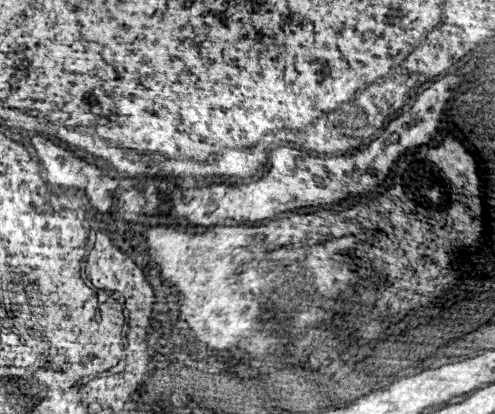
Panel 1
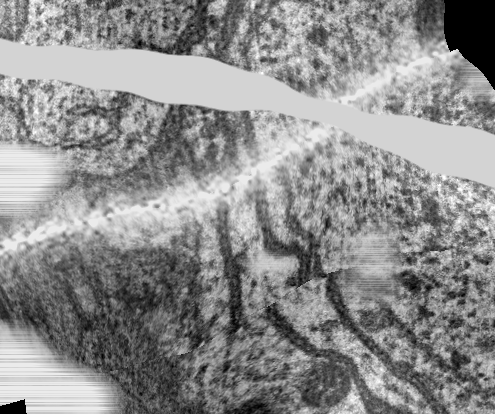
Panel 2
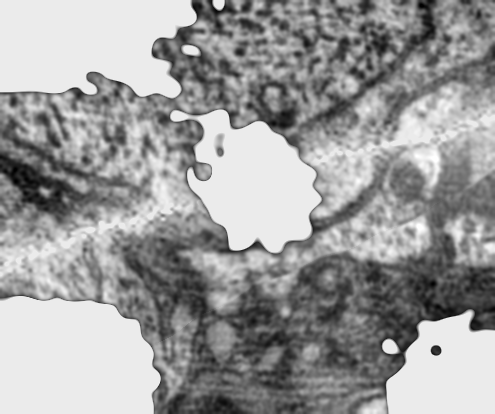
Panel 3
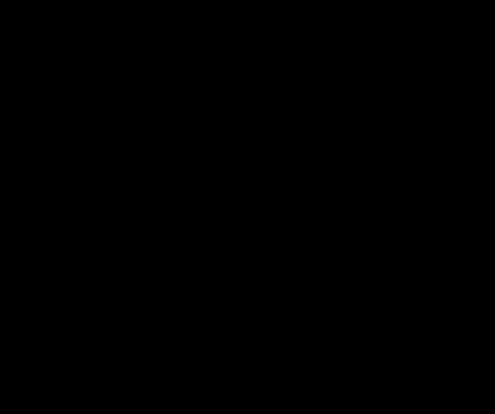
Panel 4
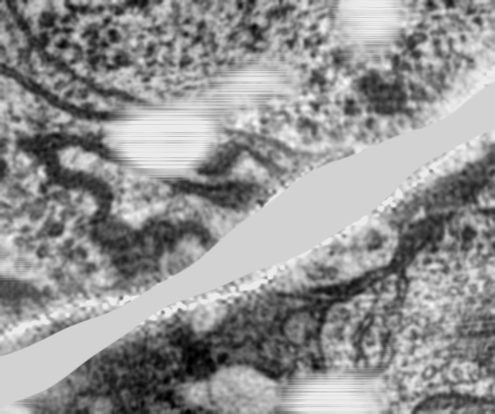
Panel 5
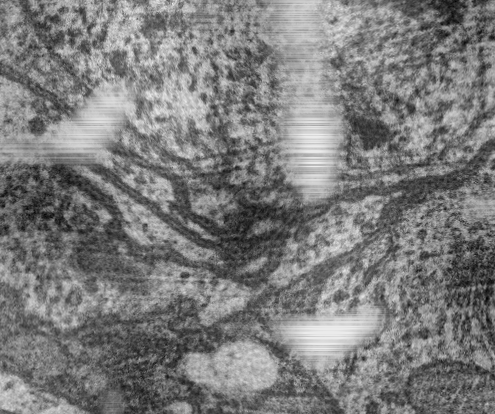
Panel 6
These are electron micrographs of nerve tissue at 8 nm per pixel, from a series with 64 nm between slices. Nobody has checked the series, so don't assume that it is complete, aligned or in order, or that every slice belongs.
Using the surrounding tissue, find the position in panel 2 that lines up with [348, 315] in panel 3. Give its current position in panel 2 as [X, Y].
[119, 321]

